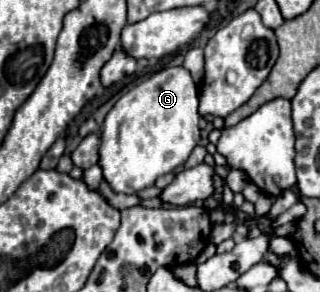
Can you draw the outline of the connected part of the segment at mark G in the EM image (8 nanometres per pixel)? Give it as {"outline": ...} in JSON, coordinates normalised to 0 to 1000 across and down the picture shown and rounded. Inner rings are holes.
{"outline":[[[525,229],[400,312],[369,339],[319,428],[313,572],[325,613],[369,661],[425,661],[475,640],[488,606],[538,592],[581,558],[588,531],[625,483],[619,305],[594,243]],[[444,414],[500,414],[444,449]]]}

